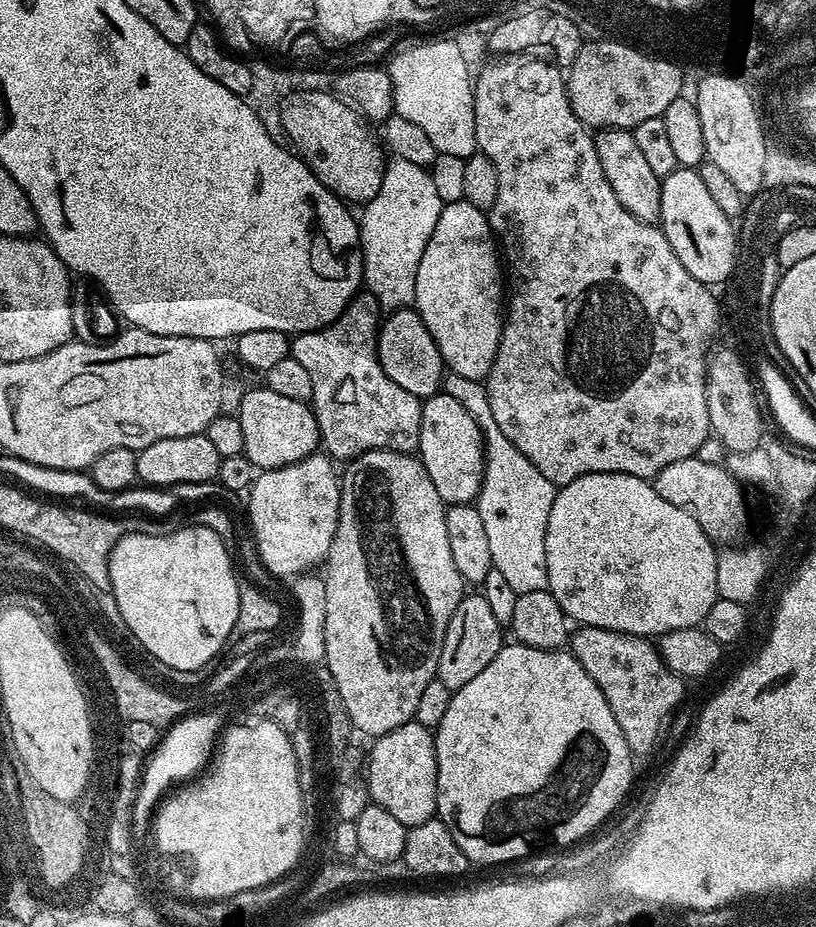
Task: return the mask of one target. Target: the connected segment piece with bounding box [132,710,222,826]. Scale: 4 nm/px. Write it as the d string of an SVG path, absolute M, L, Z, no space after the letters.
M200 710L195 714L189 714L177 720L163 733L162 739L157 743L154 751L147 757L146 763L143 765L142 779L139 782L139 792L132 814L133 825L139 826L139 824L146 823L147 820L149 823L158 801L169 789L181 782L193 779L209 767L221 730L218 715Z

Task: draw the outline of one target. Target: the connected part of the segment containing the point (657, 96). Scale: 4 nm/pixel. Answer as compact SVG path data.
M589 39L578 47L570 62L566 83L571 110L589 129L633 129L647 118L663 116L667 106L683 93L684 78L681 70L672 62L644 54L643 49L619 39Z

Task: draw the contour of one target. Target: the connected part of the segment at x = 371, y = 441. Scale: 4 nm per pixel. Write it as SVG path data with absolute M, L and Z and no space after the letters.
M371 292L361 293L332 323L313 332L293 335L290 340L290 355L310 373L310 407L316 413L320 444L336 462L354 460L375 448L412 454L420 447L421 397L402 390L382 370L378 351L382 309Z

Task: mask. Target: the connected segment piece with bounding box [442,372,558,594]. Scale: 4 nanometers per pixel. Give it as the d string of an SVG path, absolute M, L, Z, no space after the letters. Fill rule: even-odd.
M448 372L442 381L442 390L450 398L458 398L466 410L478 422L480 432L484 435L484 477L480 483L480 492L475 498L478 514L482 514L482 523L486 529L486 538L490 541L490 558L492 567L498 570L498 574L506 577L506 582L514 586L516 593L545 590L548 587L548 575L546 574L546 522L550 518L550 506L554 506L558 488L518 450L502 430L498 430L498 422L494 422L494 414L490 414L490 402L488 401L488 389L481 381L474 378L462 378L462 374Z

